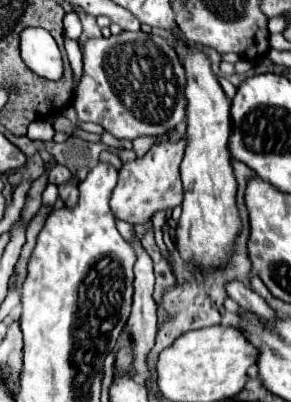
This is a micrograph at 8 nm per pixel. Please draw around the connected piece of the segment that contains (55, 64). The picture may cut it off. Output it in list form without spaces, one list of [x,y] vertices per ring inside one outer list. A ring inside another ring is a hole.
[[[43,28],[23,30],[21,58],[35,74],[43,78],[61,78],[61,68],[64,71],[58,45],[49,32],[43,32]]]

